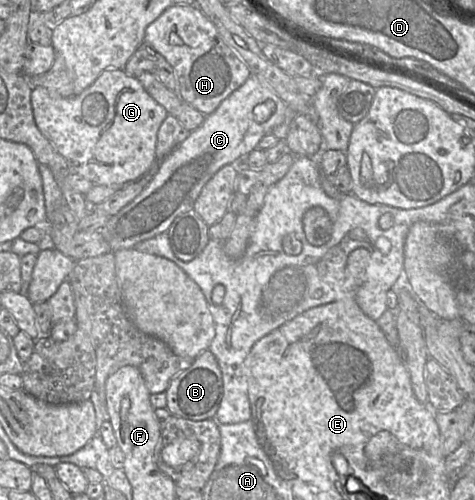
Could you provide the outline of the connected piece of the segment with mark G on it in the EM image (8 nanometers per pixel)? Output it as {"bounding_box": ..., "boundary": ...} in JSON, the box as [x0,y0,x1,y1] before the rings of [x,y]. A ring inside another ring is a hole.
{"bounding_box":[31,69,169,186],"boundary":[[[121,69],[103,71],[93,84],[80,95],[60,97],[44,87],[34,87],[31,105],[35,123],[40,132],[64,157],[72,173],[95,186],[127,186],[147,174],[156,160],[156,144],[159,128],[169,115],[145,90],[141,82]]]}

